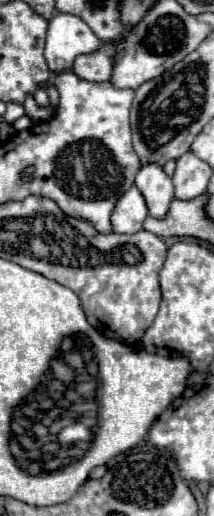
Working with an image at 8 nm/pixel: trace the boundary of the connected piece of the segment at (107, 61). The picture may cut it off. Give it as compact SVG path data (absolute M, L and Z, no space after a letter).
M102 42L102 46L96 52L76 56L72 72L90 82L110 80L116 54L118 54L116 42Z

